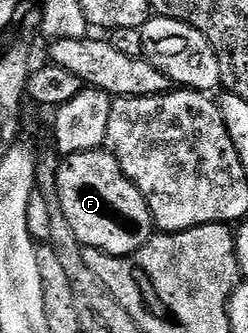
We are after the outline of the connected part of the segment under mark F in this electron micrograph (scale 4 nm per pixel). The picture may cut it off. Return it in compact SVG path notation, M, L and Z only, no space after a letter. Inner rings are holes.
M81 152L65 157L58 166L56 201L75 238L109 256L130 256L155 235L154 219L146 200L129 180L120 162L109 152Z

